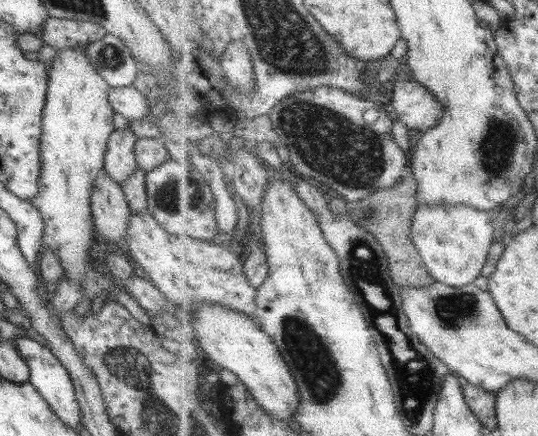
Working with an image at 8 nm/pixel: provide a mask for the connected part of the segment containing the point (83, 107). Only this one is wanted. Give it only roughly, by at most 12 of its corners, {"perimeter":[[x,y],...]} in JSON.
{"perimeter":[[85,46],[46,70],[28,200],[65,280],[157,324],[88,261],[89,205],[115,130]]}

